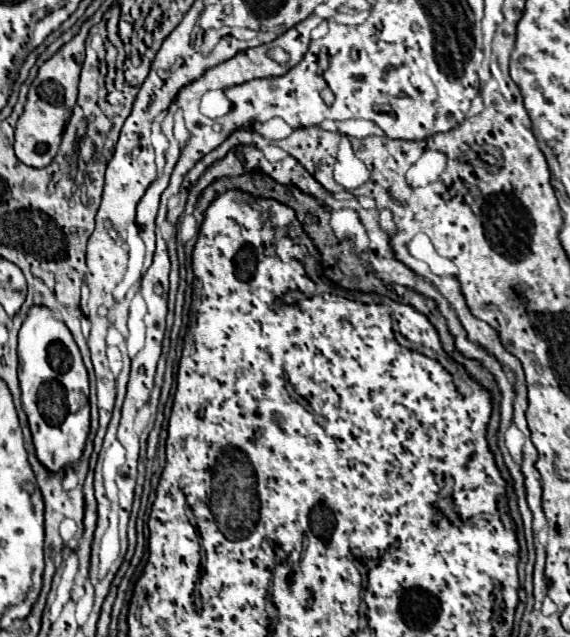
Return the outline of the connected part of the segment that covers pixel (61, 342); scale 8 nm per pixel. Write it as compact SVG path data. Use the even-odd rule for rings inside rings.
M31 306L19 330L17 374L37 458L53 472L65 470L67 464L77 464L89 434L89 380L73 334L63 320L53 318L47 306Z

